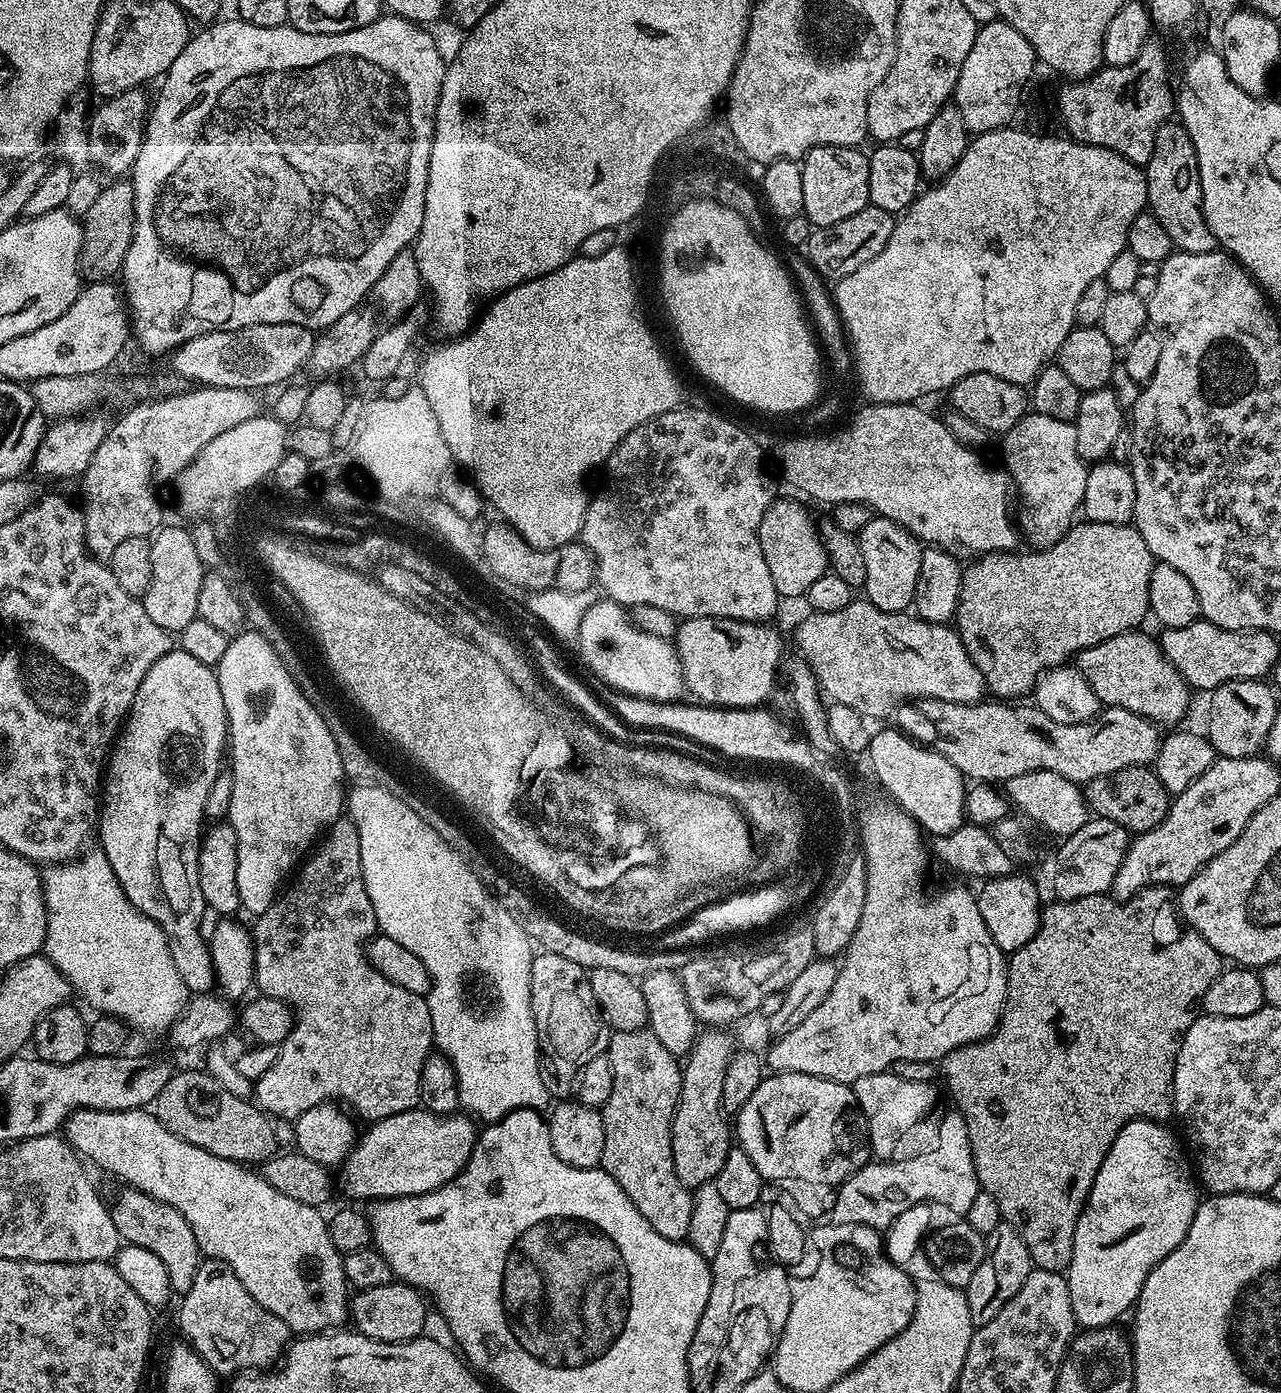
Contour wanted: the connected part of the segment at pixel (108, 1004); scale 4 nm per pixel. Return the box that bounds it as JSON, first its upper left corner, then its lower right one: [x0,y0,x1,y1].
[43,850,190,1033]

